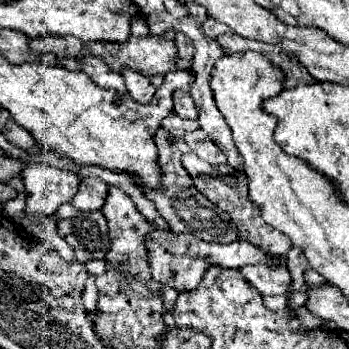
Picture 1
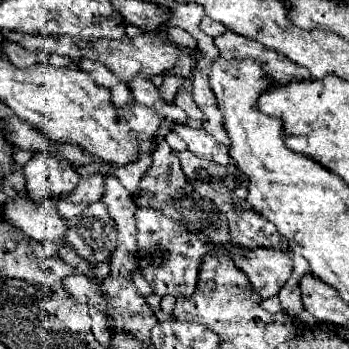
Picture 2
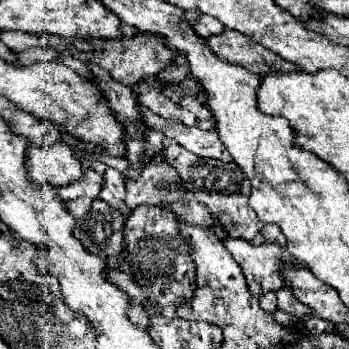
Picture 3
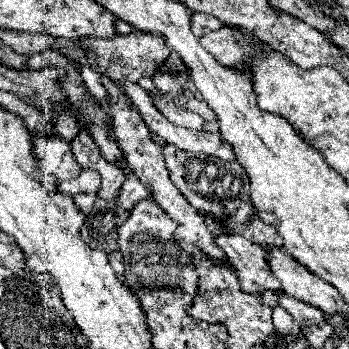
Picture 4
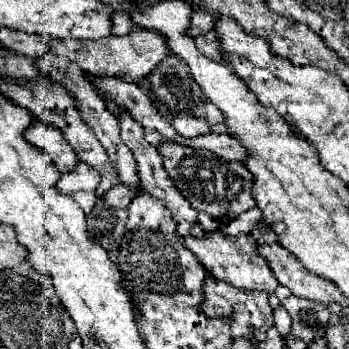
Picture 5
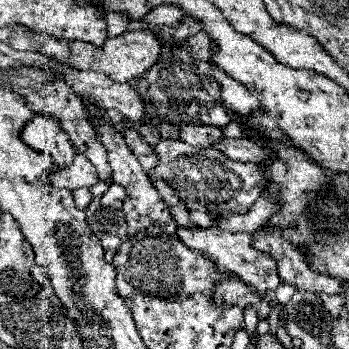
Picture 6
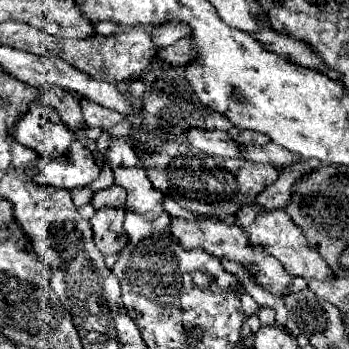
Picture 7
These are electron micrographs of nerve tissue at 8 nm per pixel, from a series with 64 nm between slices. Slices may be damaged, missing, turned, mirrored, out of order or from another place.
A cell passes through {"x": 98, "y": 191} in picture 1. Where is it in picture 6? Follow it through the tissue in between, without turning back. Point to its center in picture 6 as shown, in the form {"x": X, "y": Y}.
{"x": 81, "y": 174}

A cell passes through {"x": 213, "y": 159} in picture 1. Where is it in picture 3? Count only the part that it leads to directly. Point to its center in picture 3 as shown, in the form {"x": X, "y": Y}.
{"x": 205, "y": 144}

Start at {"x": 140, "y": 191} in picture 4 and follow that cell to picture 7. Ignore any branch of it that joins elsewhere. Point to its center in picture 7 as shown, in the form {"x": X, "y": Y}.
{"x": 114, "y": 197}

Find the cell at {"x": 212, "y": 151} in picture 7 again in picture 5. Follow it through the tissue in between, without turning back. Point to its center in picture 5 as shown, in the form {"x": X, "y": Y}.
{"x": 189, "y": 128}

